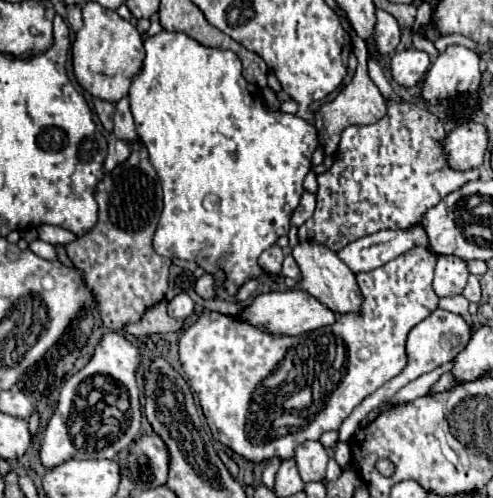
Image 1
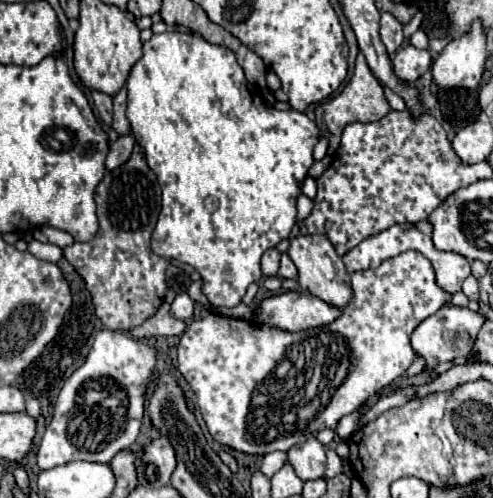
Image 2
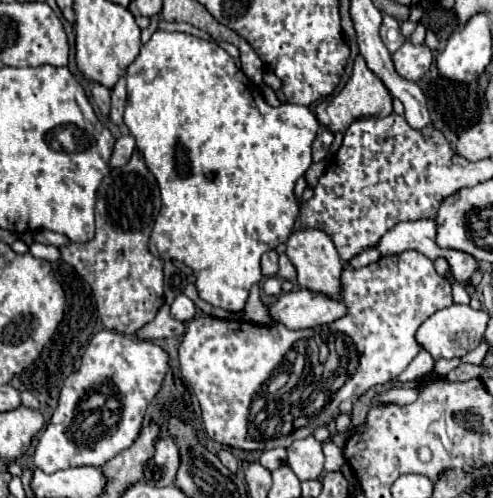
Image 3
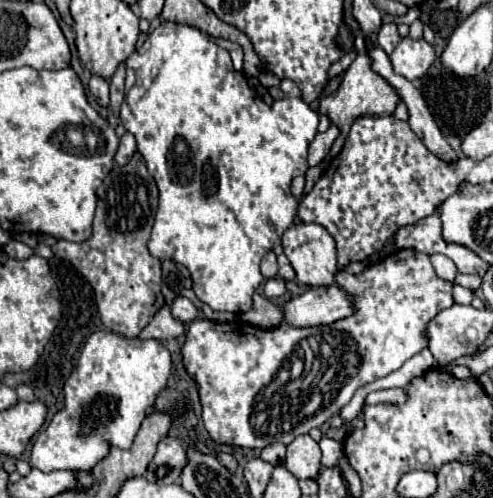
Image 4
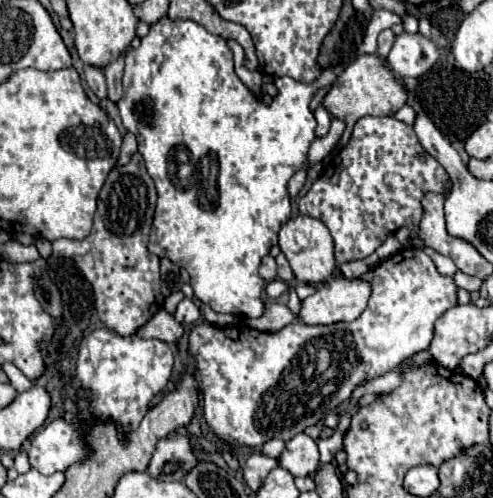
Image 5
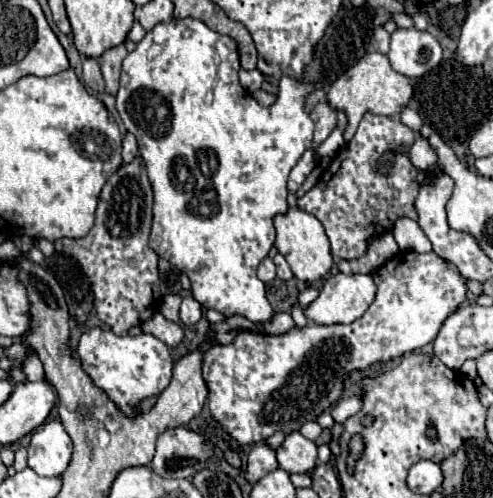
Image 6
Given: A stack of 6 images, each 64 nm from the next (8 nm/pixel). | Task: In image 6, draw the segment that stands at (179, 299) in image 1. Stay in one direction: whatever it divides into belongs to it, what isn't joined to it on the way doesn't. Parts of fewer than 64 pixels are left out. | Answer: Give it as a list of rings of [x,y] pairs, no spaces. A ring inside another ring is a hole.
[[[184,298],[180,304],[182,324],[196,324],[202,318],[202,306],[194,298]]]

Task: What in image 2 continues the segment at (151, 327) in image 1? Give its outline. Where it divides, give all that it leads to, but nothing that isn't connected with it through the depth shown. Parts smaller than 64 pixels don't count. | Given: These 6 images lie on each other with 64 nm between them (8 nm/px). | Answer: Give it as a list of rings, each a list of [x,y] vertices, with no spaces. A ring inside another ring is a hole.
[[[162,302],[162,306],[156,310],[154,316],[150,316],[144,324],[130,330],[134,338],[150,338],[150,336],[176,336],[182,334],[186,328],[186,322],[170,316],[170,304]]]

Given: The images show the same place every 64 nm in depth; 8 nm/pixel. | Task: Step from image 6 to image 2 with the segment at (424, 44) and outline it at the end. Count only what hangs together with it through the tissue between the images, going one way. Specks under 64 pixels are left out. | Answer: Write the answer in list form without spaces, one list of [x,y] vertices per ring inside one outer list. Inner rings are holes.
[[[414,46],[400,48],[392,58],[392,68],[396,76],[408,84],[416,82],[426,70],[430,70],[432,56],[428,50],[418,50]]]

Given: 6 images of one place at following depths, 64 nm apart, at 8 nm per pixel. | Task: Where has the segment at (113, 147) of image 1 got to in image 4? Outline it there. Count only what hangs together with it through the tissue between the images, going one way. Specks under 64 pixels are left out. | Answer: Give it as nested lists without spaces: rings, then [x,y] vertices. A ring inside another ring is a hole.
[[[126,132],[126,134],[120,138],[120,146],[118,146],[118,152],[116,152],[116,156],[114,156],[114,162],[116,162],[118,166],[124,166],[124,164],[132,158],[134,152],[136,152],[136,140],[134,140],[132,134]]]

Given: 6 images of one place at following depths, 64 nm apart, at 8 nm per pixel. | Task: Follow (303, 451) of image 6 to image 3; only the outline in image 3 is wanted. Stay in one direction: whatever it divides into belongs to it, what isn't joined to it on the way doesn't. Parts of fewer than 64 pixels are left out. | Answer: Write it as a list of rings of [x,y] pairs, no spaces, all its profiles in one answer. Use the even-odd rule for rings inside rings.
[[[308,436],[304,440],[296,440],[288,448],[288,466],[302,482],[316,480],[324,472],[322,444],[314,436]]]

